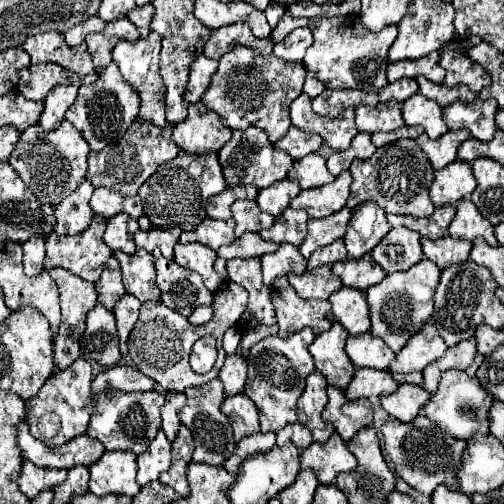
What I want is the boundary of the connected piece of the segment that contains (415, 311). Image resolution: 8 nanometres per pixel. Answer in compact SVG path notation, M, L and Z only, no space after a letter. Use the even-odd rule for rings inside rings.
M422 259L420 263L412 265L408 271L386 275L378 285L372 285L366 291L370 311L372 311L370 313L372 335L380 337L392 351L400 351L408 341L408 337L432 315L434 291L436 291L438 279L440 279L440 269L432 261Z

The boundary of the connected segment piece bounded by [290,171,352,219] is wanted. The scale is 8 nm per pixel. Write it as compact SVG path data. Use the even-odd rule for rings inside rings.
M342 171L332 183L304 189L298 193L298 197L292 199L292 209L304 209L310 217L322 219L332 213L338 213L342 207L346 207L346 199L350 195L350 171Z

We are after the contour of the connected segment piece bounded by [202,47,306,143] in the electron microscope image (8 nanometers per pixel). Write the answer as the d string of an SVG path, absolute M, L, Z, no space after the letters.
M240 47L226 53L220 59L218 71L212 75L210 87L202 95L202 103L210 111L218 113L222 117L222 121L226 123L226 127L246 129L252 125L252 127L266 131L268 141L274 143L280 137L284 137L284 133L292 125L290 115L288 115L288 107L302 93L306 69L304 69L304 65L288 63L288 61L282 61L274 55L266 57L264 61L270 61L266 75L264 75L264 65L262 67L260 65L240 67Z

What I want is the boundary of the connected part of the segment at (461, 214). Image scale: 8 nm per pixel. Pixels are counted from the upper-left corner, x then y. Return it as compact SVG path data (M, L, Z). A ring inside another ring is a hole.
M462 199L460 203L456 203L456 215L448 227L448 233L466 241L482 237L490 247L498 245L494 237L494 225L486 217L482 217L482 213L470 199Z

